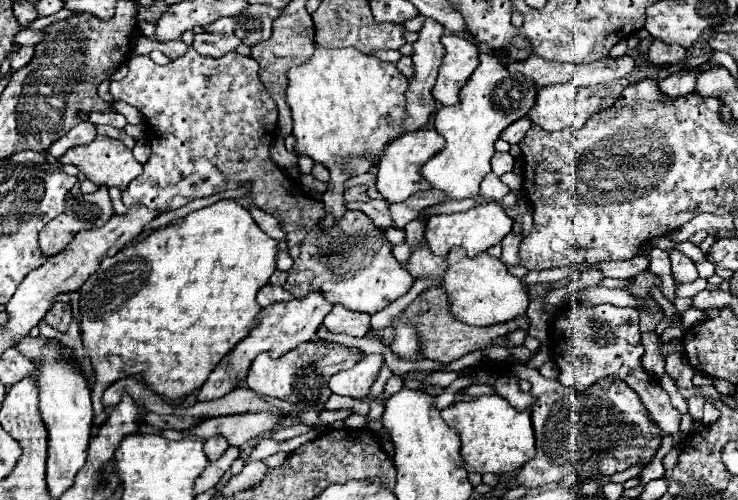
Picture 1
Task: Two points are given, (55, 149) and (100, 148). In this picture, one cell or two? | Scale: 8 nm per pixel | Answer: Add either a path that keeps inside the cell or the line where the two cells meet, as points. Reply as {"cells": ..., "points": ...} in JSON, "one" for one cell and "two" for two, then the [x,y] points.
{"cells":"two","points":[[57,158],[62,157],[69,149],[72,149],[73,147],[88,145],[89,143],[91,143],[91,141],[94,141],[98,137],[98,135]]}

